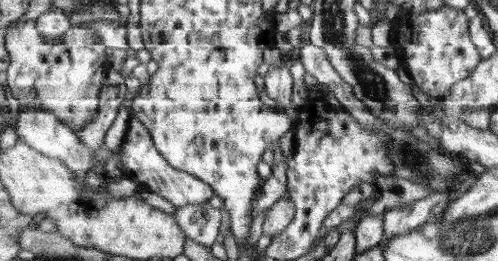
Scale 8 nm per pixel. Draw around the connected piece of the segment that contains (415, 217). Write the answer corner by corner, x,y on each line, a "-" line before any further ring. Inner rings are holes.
436,193
428,196
428,198
422,198
414,204
386,210
384,212
385,236
387,238
396,238
396,236
410,234
410,232
418,230
418,228
433,220
430,212
436,204
441,202
443,202
442,194

